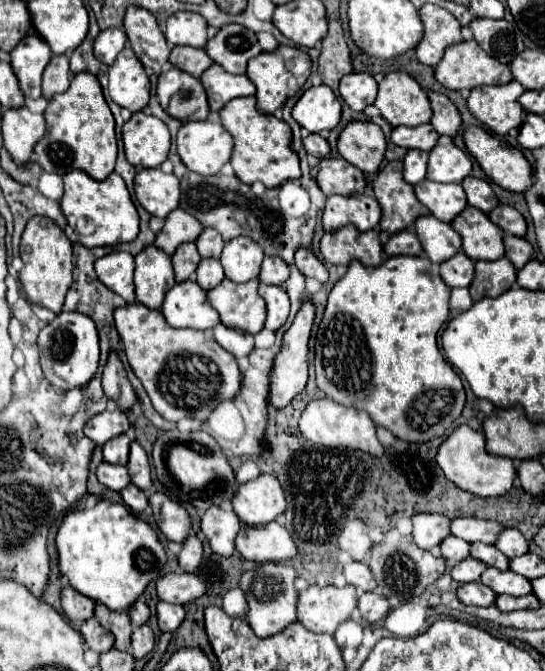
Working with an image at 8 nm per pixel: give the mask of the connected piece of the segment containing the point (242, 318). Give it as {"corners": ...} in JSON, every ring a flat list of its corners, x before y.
{"corners":[[223,279,221,285,207,291,209,303,219,313,221,323,241,329,245,333,259,333,265,325,265,301,257,293,257,279,247,283,233,283]]}

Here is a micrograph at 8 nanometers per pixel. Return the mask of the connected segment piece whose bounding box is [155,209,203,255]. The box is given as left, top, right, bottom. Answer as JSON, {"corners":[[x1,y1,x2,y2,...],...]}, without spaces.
{"corners":[[175,209,173,213,167,215,165,227,157,233,155,243,159,245,159,249,171,255,181,243,195,241,201,235,201,231,203,225,195,217,191,217,187,211]]}

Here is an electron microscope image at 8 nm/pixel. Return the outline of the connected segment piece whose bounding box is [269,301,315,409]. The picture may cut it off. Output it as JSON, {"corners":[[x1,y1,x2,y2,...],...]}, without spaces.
{"corners":[[307,301,305,305,301,305,293,325,285,331,281,351,273,359,273,373,271,373,271,379,269,379,269,403,275,409,287,407,293,401,293,397,299,395,307,385,307,343,309,343,313,317,315,317,315,307,313,307,311,301]]}

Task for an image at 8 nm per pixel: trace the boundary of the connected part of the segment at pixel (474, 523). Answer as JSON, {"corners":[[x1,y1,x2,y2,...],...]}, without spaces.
{"corners":[[465,517,465,519,453,519,451,525,451,535,467,541,467,543,489,543,497,539,497,533,501,533,503,525,497,521,485,521,485,519,475,519,475,517]]}

